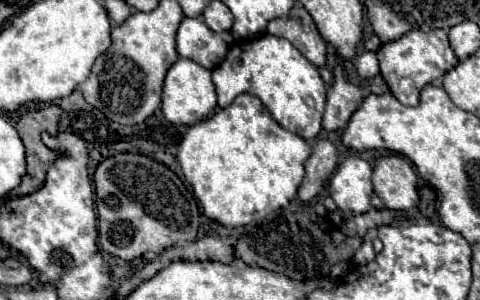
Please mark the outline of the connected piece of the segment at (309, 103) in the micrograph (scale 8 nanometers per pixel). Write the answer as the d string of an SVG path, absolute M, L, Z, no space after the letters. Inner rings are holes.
M266 34L250 42L234 44L226 60L212 70L212 82L220 108L226 108L238 94L248 92L264 102L272 118L282 128L302 136L304 140L316 138L322 130L322 114L326 108L324 80L318 68L308 62L286 38Z

